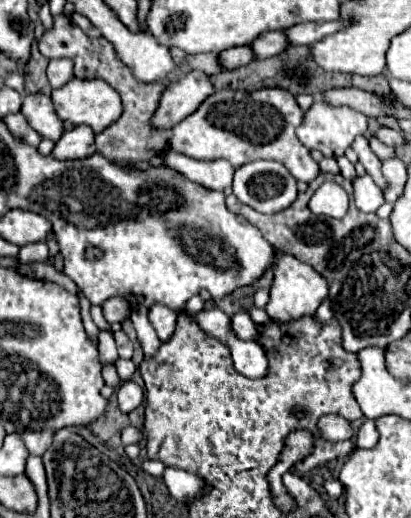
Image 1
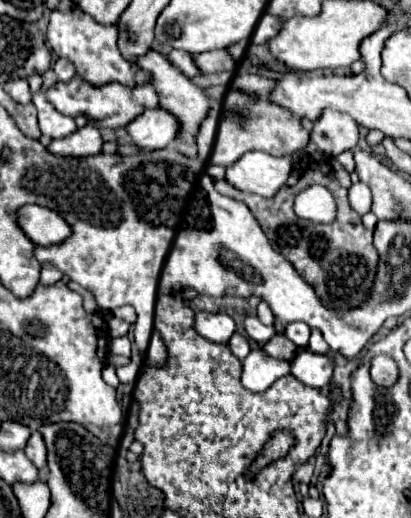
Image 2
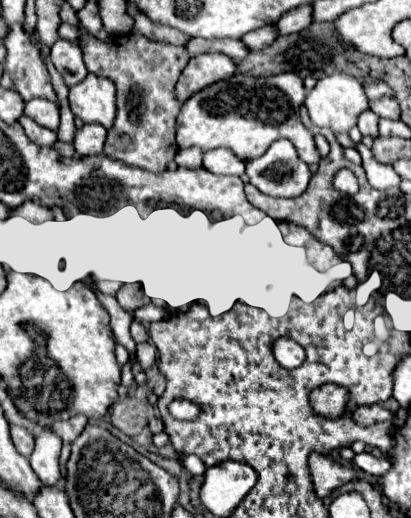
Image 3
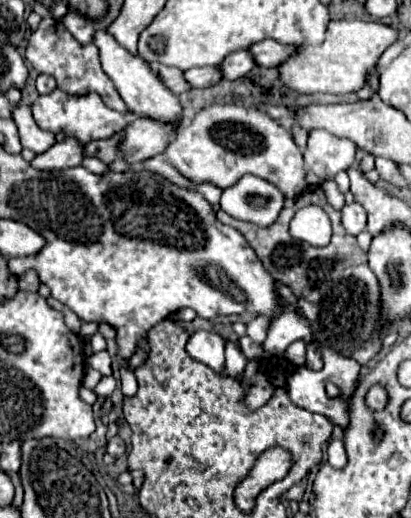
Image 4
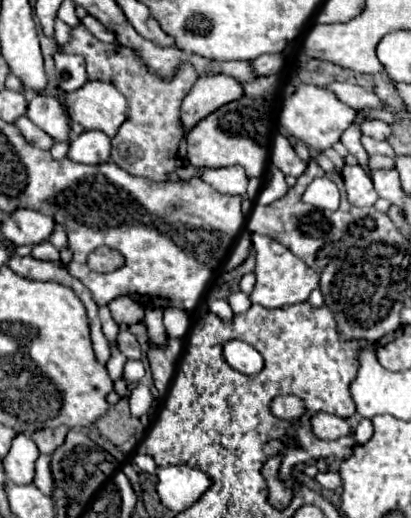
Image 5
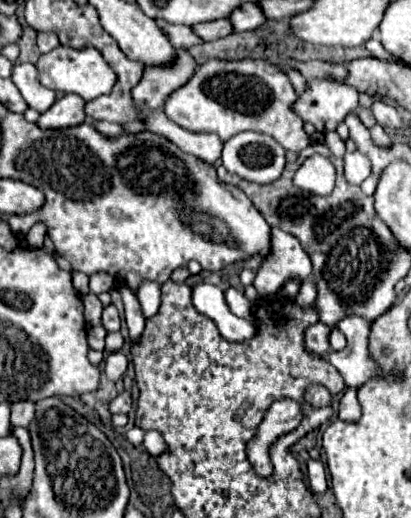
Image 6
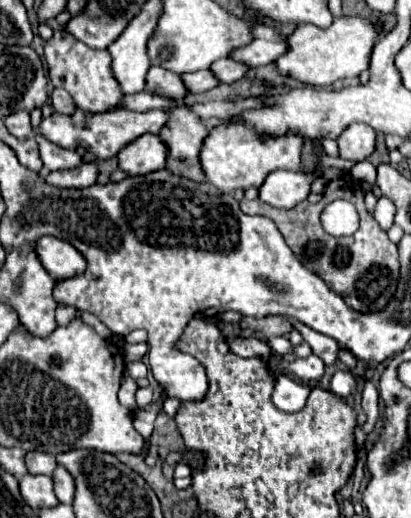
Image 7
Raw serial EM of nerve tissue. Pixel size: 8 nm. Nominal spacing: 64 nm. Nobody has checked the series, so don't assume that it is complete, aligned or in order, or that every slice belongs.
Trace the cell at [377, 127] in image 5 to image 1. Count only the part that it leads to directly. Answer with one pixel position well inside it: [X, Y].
[393, 139]

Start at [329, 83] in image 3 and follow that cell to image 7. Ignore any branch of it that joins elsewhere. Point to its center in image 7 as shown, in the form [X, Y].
[358, 143]

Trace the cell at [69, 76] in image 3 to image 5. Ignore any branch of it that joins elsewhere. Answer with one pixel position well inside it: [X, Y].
[71, 69]

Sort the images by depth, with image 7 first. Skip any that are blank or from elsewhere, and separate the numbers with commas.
7, 2, 4, 6, 1, 5, 3

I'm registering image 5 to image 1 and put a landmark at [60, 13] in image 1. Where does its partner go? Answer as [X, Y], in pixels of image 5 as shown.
[67, 16]

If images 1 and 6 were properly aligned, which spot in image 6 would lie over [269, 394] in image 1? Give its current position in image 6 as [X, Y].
[255, 365]

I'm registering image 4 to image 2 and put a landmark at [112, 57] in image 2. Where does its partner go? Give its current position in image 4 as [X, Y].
[93, 75]

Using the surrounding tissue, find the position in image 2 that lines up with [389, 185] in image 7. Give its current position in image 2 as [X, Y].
[368, 176]

